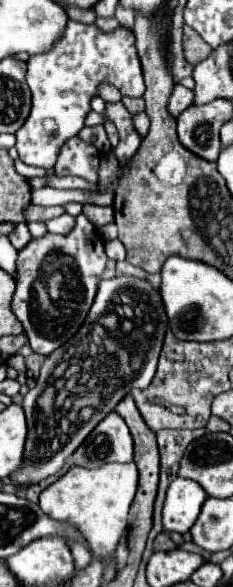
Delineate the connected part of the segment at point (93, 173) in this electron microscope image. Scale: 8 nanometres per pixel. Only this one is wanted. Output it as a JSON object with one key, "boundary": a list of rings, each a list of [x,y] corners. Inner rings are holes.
{"boundary":[[[75,136],[67,140],[67,144],[63,144],[53,172],[57,176],[81,176],[85,180],[97,182],[99,160],[101,160],[101,152],[93,144],[87,144],[79,140],[79,136]]]}

